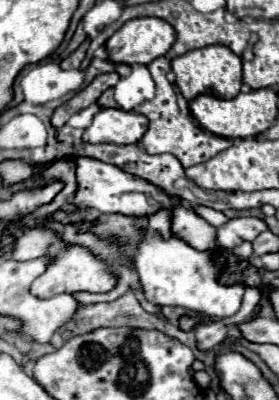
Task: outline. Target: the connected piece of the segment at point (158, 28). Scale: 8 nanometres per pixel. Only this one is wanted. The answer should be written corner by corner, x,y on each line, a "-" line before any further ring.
138,17
126,21
108,41
108,59
118,65
150,65
162,57
176,41
176,31
170,23
156,17

